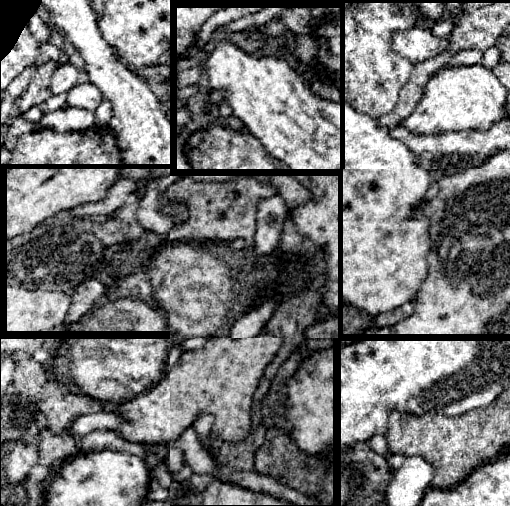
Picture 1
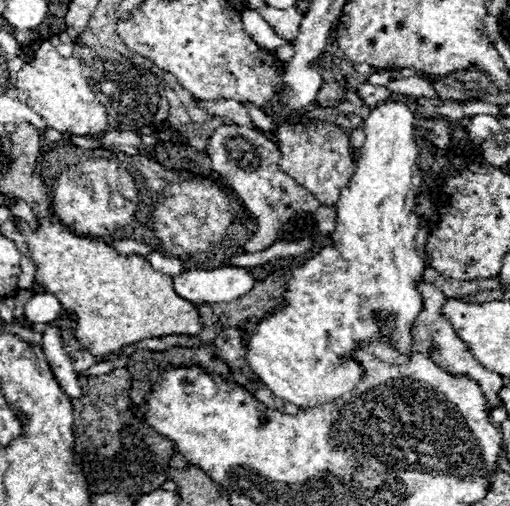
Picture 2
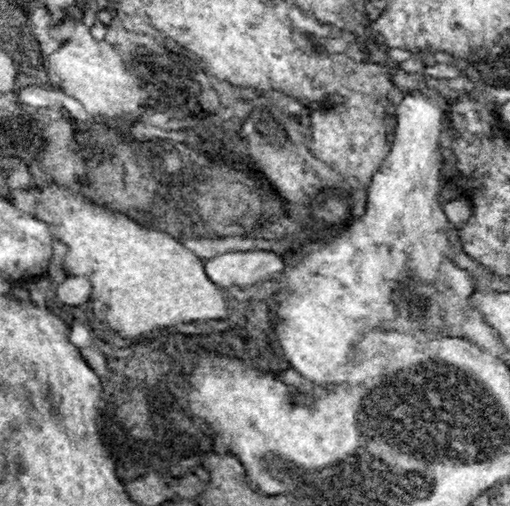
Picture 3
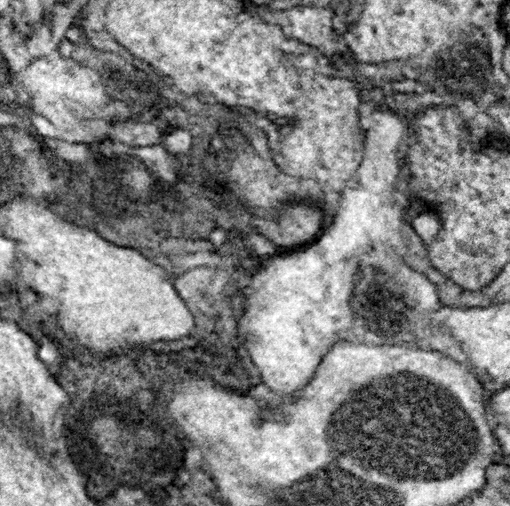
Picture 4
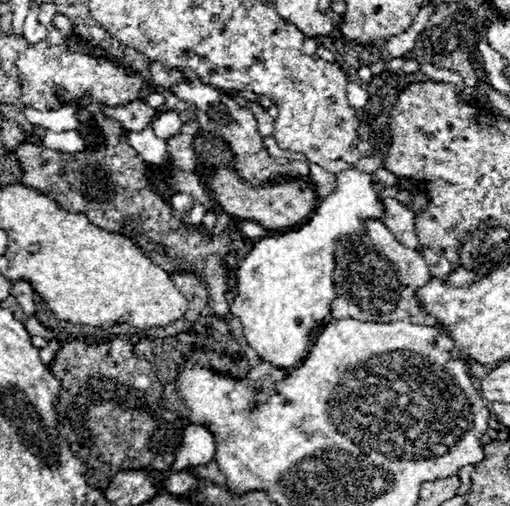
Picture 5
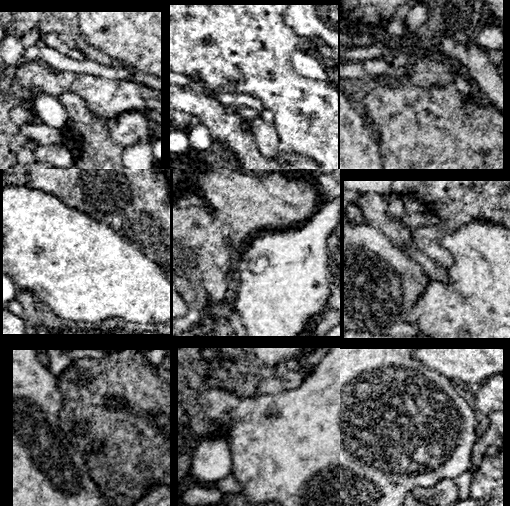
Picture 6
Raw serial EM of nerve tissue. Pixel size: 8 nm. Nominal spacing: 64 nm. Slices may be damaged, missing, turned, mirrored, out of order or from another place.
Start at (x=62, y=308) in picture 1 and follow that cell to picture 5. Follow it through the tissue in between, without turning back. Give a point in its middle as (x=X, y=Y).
(x=43, y=68)

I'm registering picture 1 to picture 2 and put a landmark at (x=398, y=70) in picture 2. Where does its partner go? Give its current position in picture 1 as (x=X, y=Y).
(x=193, y=38)

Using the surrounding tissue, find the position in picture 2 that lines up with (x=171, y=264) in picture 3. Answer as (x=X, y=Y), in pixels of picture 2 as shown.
(x=140, y=281)

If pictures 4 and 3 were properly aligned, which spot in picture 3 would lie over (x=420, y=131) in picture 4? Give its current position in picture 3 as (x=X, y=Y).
(x=452, y=117)

